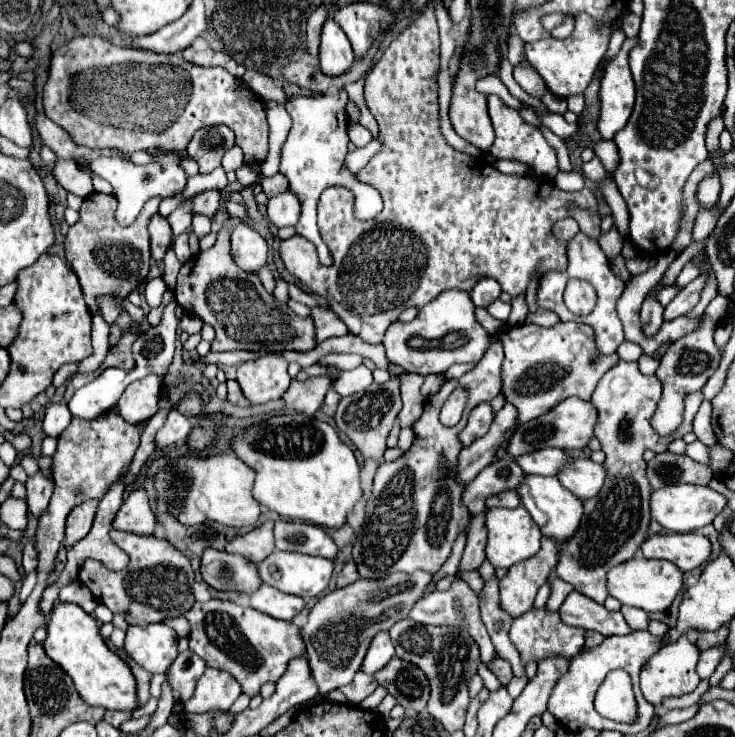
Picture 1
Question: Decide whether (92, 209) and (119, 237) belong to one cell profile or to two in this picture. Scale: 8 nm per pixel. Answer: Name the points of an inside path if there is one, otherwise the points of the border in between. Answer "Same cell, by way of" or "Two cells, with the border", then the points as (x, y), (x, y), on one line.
Same cell, by way of (115, 236)

